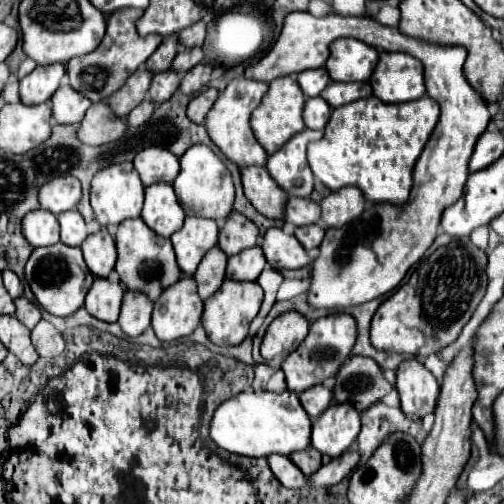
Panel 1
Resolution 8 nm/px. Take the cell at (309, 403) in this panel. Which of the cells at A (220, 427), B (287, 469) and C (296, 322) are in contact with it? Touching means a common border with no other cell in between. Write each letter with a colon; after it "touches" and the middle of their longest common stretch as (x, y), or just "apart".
A: touches (304, 409)
B: apart
C: apart

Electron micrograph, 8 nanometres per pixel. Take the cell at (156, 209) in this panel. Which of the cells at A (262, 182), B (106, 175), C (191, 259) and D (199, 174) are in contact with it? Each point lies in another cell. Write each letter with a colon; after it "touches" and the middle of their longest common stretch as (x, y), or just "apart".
A: apart
B: touches (143, 201)
C: touches (179, 228)
D: touches (178, 199)

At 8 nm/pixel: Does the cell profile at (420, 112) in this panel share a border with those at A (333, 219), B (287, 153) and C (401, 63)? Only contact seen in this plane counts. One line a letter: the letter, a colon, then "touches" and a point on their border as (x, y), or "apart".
A: touches (355, 187)
B: touches (306, 156)
C: touches (397, 103)

